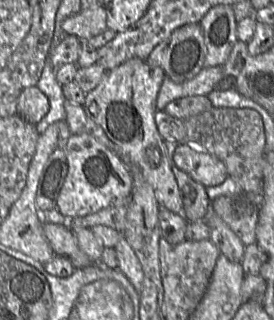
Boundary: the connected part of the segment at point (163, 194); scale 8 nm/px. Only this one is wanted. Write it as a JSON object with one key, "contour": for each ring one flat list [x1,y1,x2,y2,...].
{"contour":[[132,58,105,73,99,84,86,93,83,107,87,115,102,127,108,139,133,176,133,188,143,182,152,185,160,207,184,217,182,196,168,159,165,140,156,123,157,95,163,79,161,67]]}

